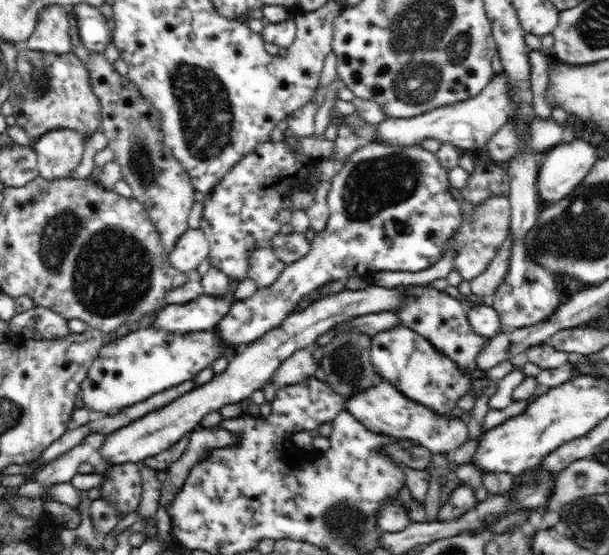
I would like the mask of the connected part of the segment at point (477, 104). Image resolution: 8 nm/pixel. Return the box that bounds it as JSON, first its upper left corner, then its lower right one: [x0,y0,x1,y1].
[376,71,516,151]

